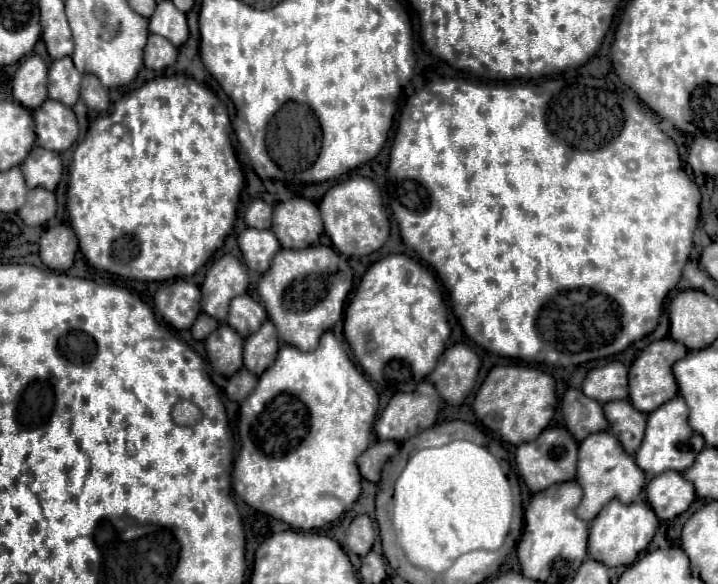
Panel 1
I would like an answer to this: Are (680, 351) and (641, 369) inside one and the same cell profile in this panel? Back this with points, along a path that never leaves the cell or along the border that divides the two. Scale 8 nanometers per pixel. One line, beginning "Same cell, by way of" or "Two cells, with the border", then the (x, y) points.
Same cell, by way of (665, 367)

